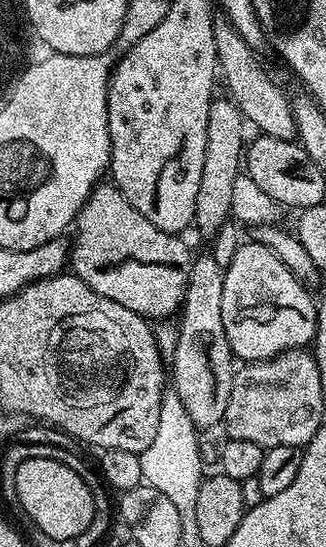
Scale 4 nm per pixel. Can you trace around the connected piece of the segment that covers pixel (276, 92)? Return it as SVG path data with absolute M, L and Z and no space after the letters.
M226 18L215 21L215 45L219 55L218 75L227 83L226 95L238 105L240 113L250 127L258 130L269 138L295 140L296 128L293 120L293 111L287 101L287 93L282 87L274 84L268 65L259 61L254 47L238 33Z

